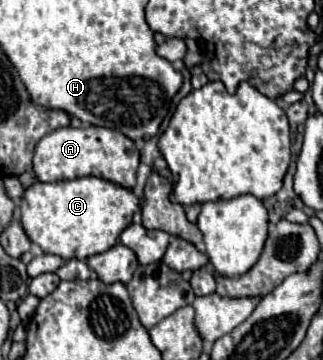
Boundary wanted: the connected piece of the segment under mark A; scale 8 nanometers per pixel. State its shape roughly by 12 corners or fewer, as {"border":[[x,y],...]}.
{"border":[[58,128],[34,150],[40,182],[100,176],[134,188],[140,152],[118,130]]}

